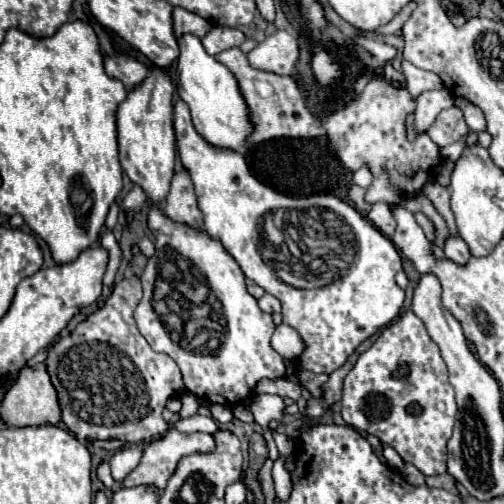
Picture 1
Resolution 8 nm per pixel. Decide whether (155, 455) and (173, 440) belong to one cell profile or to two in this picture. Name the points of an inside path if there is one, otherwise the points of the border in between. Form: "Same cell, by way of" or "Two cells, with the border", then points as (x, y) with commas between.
Same cell, by way of (164, 449)

